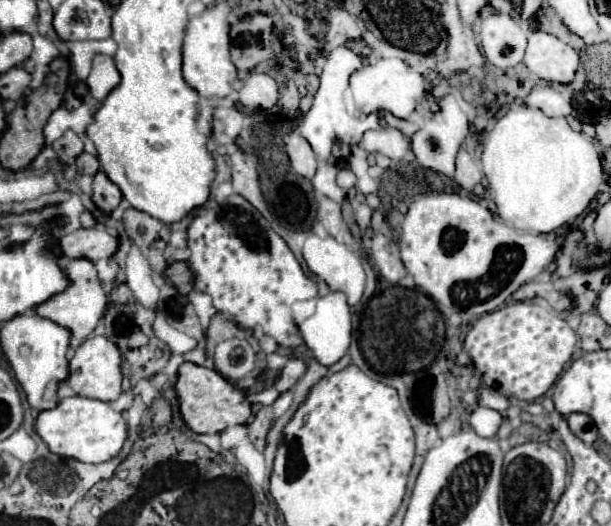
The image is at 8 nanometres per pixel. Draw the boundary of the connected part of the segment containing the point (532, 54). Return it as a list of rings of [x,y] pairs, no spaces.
[[[544,31],[530,35],[524,63],[536,77],[556,83],[572,83],[580,69],[578,53]]]

